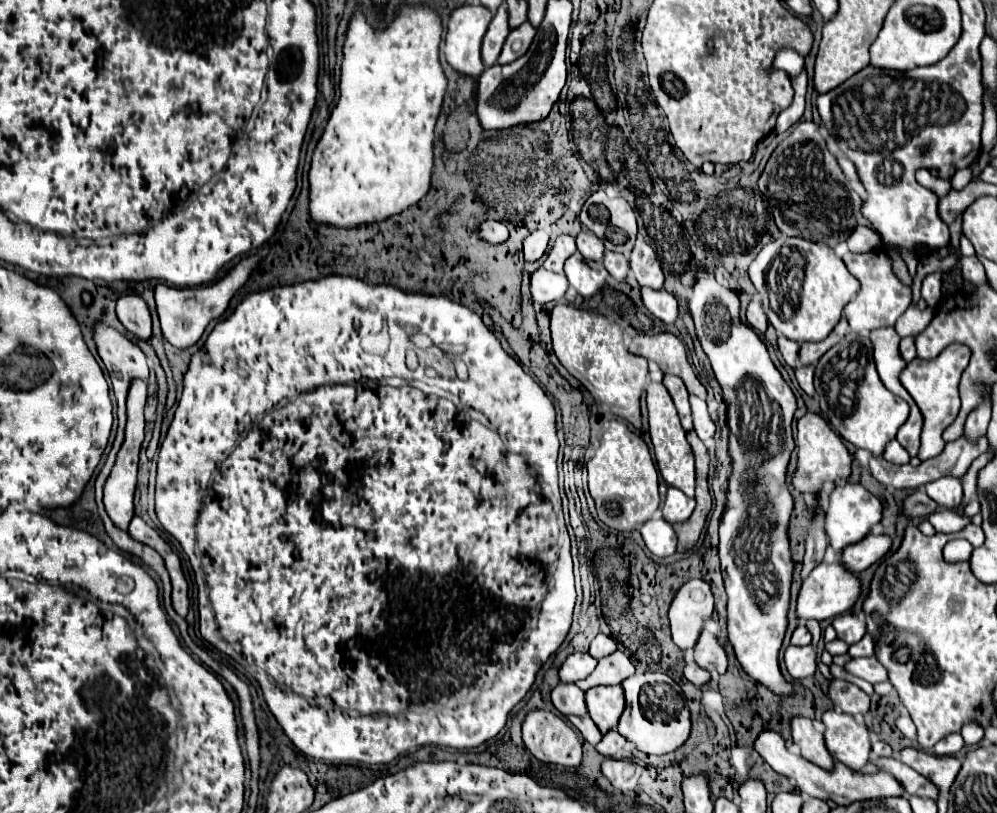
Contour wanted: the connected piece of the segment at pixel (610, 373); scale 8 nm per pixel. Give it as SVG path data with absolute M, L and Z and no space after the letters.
M558 304L550 314L550 330L560 364L592 394L594 400L608 404L612 414L624 418L634 428L642 428L640 396L648 376L648 362L624 348L620 326L602 314L580 310L570 304Z

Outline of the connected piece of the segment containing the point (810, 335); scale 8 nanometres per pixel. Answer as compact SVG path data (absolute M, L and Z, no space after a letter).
M790 238L790 244L794 244L794 248L802 252L802 260L806 260L806 272L802 272L802 296L798 296L798 312L794 312L794 316L774 316L774 312L770 312L768 320L778 334L786 338L796 342L820 342L834 330L844 306L856 296L858 280L846 272L842 258L838 258L832 248L826 248L824 244L810 244L808 240L798 238Z

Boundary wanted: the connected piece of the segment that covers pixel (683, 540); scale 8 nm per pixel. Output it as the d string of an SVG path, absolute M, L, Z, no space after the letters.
M688 432L688 442L696 456L696 508L686 522L674 526L674 532L678 536L678 552L694 548L694 544L698 542L698 538L702 534L710 508L712 508L712 496L708 490L710 456L708 456L704 444L698 440L698 436L694 436L694 432Z

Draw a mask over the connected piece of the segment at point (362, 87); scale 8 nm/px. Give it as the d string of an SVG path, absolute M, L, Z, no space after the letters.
M402 6L402 14L396 14L394 22L380 30L368 26L362 12L354 14L344 42L340 98L310 168L310 216L314 220L340 228L382 222L416 204L428 192L434 166L434 124L446 94L446 76L438 60L440 34L440 16L428 6Z

